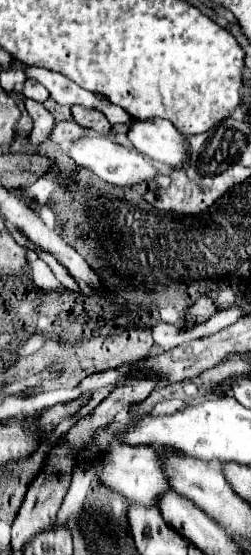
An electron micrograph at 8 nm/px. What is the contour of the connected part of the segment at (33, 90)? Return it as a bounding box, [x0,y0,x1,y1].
[23,82,49,102]

